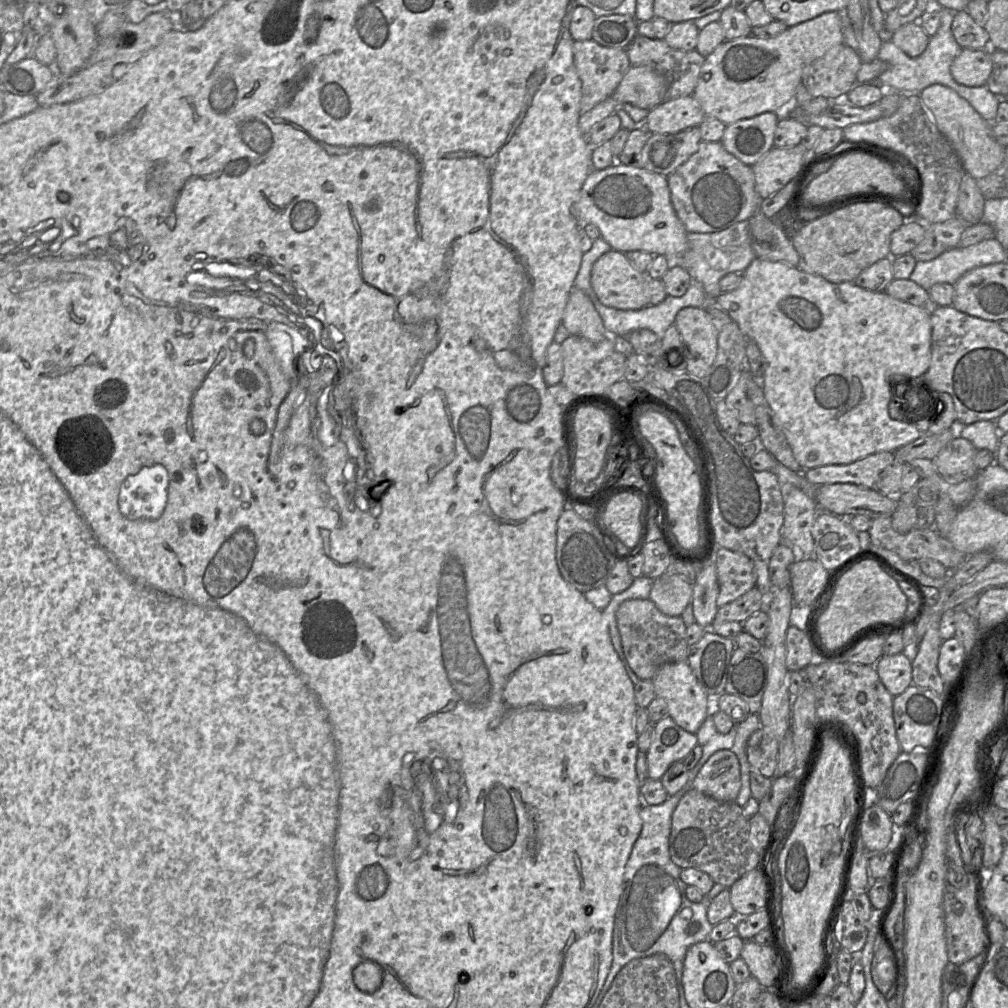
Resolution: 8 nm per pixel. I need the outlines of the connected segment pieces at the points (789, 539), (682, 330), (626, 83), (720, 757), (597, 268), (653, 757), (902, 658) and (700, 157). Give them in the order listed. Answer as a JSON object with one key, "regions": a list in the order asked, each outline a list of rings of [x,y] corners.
{"regions":[[[[785,487],[784,521],[781,543],[791,548],[794,562],[815,558],[812,526],[819,507],[811,493],[796,487]]],[[[685,307],[676,315],[674,325],[688,350],[686,371],[702,379],[718,351],[718,327],[704,308]]],[[[633,66],[623,76],[612,97],[619,104],[629,103],[651,110],[667,97],[665,77],[649,66]]],[[[729,749],[716,751],[703,764],[691,787],[716,800],[735,802],[741,788],[737,756]]],[[[612,249],[601,255],[591,269],[591,285],[599,301],[611,308],[629,310],[641,309],[649,303],[646,297],[647,273],[633,267],[626,254]]],[[[670,716],[658,721],[646,753],[649,777],[660,780],[672,763],[683,760],[697,744],[696,734],[679,727]]],[[[906,651],[895,655],[883,655],[875,664],[875,669],[893,697],[902,694],[913,684],[911,658]]],[[[701,141],[697,151],[667,176],[671,203],[686,231],[693,233],[720,232],[749,220],[760,207],[751,166],[729,153],[721,142]]]]}

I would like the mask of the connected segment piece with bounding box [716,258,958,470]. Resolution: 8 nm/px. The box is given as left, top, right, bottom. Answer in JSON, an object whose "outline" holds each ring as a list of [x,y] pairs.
{"outline":[[[755,258],[750,263],[750,265],[743,272],[743,277],[742,277],[742,281],[740,285],[732,291],[722,292],[716,298],[716,304],[722,310],[727,312],[727,314],[731,317],[731,319],[738,324],[740,330],[748,338],[748,340],[753,340],[758,345],[761,351],[761,354],[763,356],[763,375],[761,377],[761,385],[763,387],[764,396],[768,402],[769,407],[771,408],[771,410],[773,411],[774,415],[777,418],[778,425],[780,426],[780,428],[785,434],[785,437],[787,439],[789,446],[791,447],[791,450],[793,452],[795,459],[800,464],[803,470],[808,470],[811,468],[816,468],[816,467],[825,466],[825,465],[850,464],[877,452],[895,452],[900,447],[907,445],[921,437],[939,434],[948,429],[958,429],[957,416],[956,416],[956,412],[954,408],[953,399],[951,395],[949,395],[948,393],[939,393],[937,396],[934,396],[933,394],[929,394],[928,392],[925,393],[925,391],[921,390],[923,397],[926,399],[926,401],[930,399],[930,403],[927,405],[928,409],[931,409],[932,413],[934,413],[934,410],[936,410],[936,413],[938,412],[938,414],[940,415],[940,418],[932,418],[931,416],[925,417],[923,419],[913,418],[904,409],[904,406],[902,405],[904,404],[904,402],[900,401],[902,395],[904,394],[904,391],[910,385],[910,382],[911,383],[913,382],[915,387],[919,389],[917,381],[921,380],[922,376],[926,373],[926,371],[929,369],[929,366],[930,366],[931,344],[932,344],[931,314],[928,313],[925,309],[912,305],[910,303],[904,302],[904,301],[897,300],[889,296],[888,294],[886,294],[884,291],[883,292],[870,291],[870,290],[857,286],[854,282],[832,283],[832,282],[825,280],[821,276],[806,273],[800,270],[798,267],[790,266],[782,262],[773,262],[773,261],[769,261],[767,259],[761,259],[761,258]]]}

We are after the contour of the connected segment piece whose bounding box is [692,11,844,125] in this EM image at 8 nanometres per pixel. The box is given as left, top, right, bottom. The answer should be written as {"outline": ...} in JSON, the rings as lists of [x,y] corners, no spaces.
{"outline":[[[831,11],[788,27],[773,38],[763,39],[751,34],[734,40],[725,40],[705,58],[692,96],[698,101],[706,116],[716,118],[725,125],[765,112],[781,113],[793,104],[796,89],[802,83],[805,67],[834,46],[843,43],[843,27],[844,12]]]}

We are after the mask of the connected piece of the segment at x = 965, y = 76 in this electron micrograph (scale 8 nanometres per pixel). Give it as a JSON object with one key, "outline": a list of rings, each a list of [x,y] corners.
{"outline":[[[963,49],[953,60],[950,72],[953,79],[967,87],[979,87],[987,84],[992,72],[991,50]]]}

